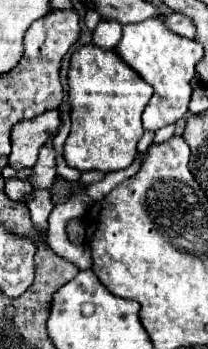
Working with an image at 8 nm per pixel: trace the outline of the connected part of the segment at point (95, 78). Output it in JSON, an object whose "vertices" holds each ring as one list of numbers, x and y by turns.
{"vertices":[[88,43,88,45,82,45,78,51,74,51,70,59,70,71,68,71,68,101,70,101,72,127,64,143,66,163,80,171,100,169,104,173,120,171,132,165,136,157,136,145,144,135,140,117,150,97,152,97,152,85,142,81,142,77,138,77,138,73,134,73,130,65,124,65,116,49,102,49,94,43]]}

